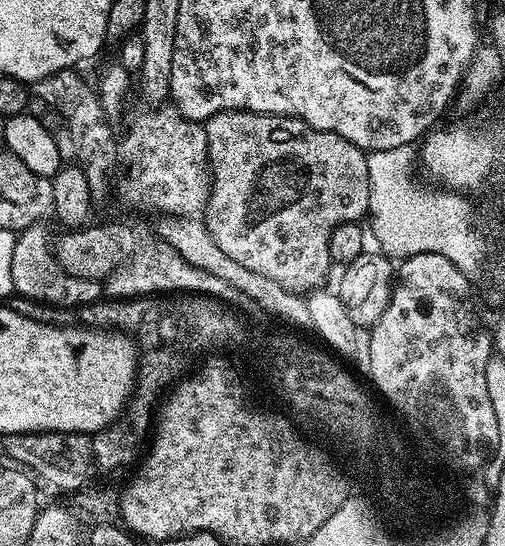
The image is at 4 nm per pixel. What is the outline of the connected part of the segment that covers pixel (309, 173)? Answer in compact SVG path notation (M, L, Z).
M228 109L211 115L209 120L204 122L204 127L209 147L212 181L209 203L205 206L203 220L206 229L213 236L214 243L222 249L223 255L235 259L235 263L243 263L247 271L267 275L267 279L275 279L275 283L287 287L293 293L305 295L318 288L331 268L329 260L331 231L335 231L335 227L343 223L360 222L361 216L369 213L369 172L366 150L331 131L319 131L298 117L278 117L276 113L249 113L246 109Z

